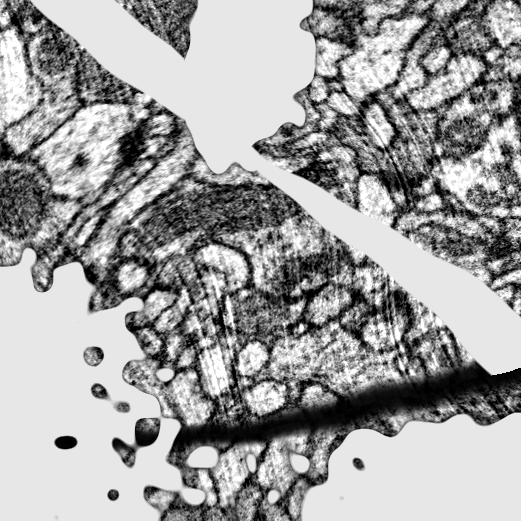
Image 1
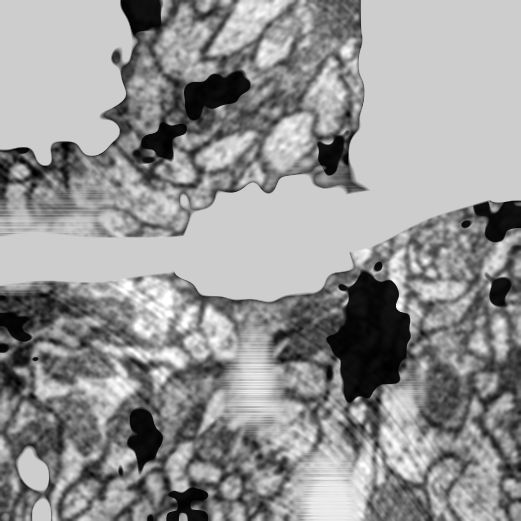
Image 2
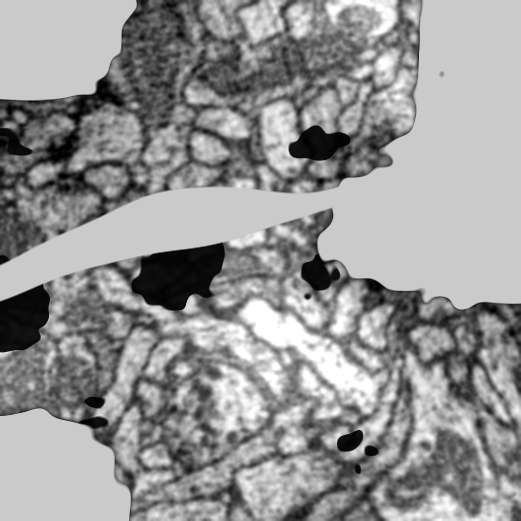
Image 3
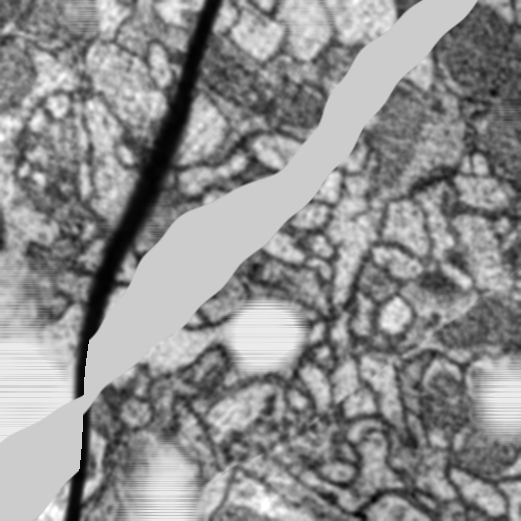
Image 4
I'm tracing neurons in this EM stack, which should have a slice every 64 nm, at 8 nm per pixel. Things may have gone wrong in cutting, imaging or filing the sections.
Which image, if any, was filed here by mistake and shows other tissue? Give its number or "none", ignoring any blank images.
none

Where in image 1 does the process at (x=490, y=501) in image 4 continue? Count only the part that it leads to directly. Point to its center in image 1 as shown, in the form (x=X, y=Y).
(x=463, y=71)

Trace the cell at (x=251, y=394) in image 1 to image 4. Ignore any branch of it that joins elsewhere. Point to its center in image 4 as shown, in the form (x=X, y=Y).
(x=277, y=153)

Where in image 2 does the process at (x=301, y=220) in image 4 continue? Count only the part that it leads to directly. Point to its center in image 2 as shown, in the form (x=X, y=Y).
(x=176, y=168)

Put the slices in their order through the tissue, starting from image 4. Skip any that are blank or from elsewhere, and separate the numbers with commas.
4, 3, 2, 1

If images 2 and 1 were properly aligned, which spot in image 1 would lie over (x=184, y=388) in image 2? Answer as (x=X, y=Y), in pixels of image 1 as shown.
(x=413, y=169)

